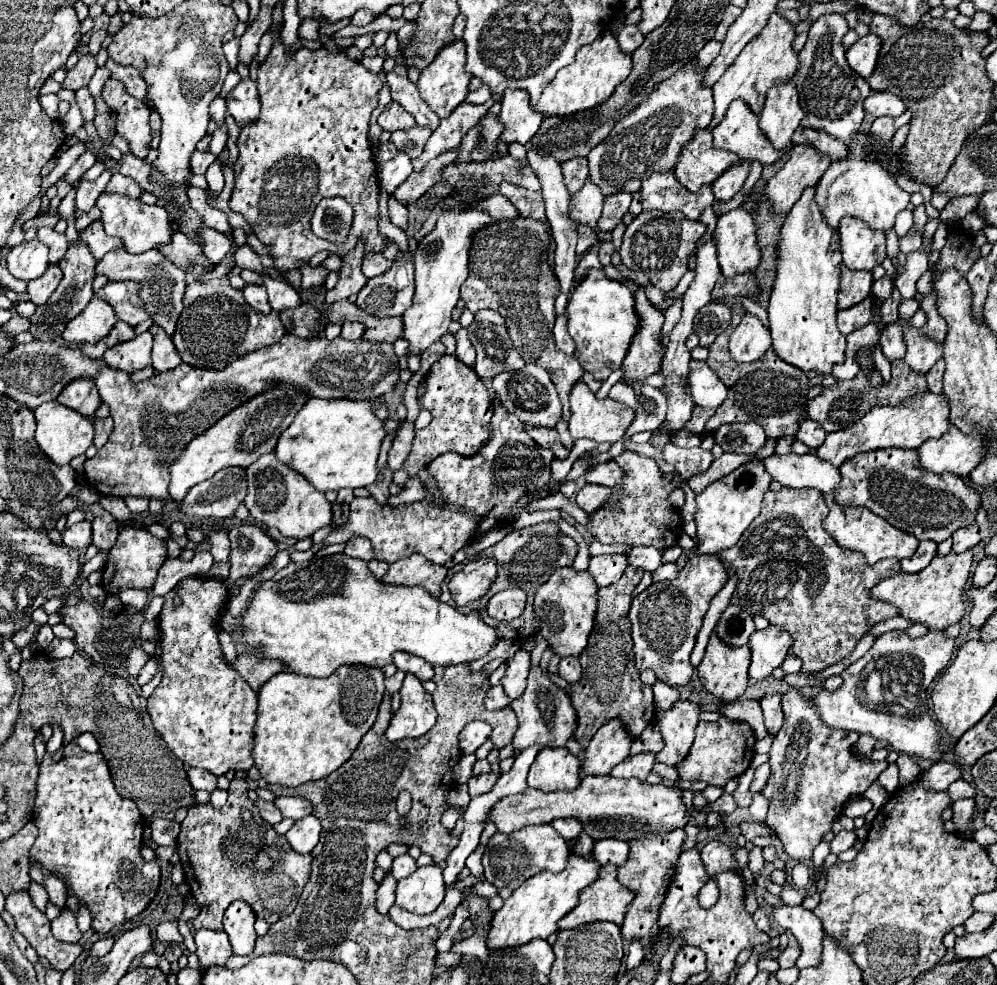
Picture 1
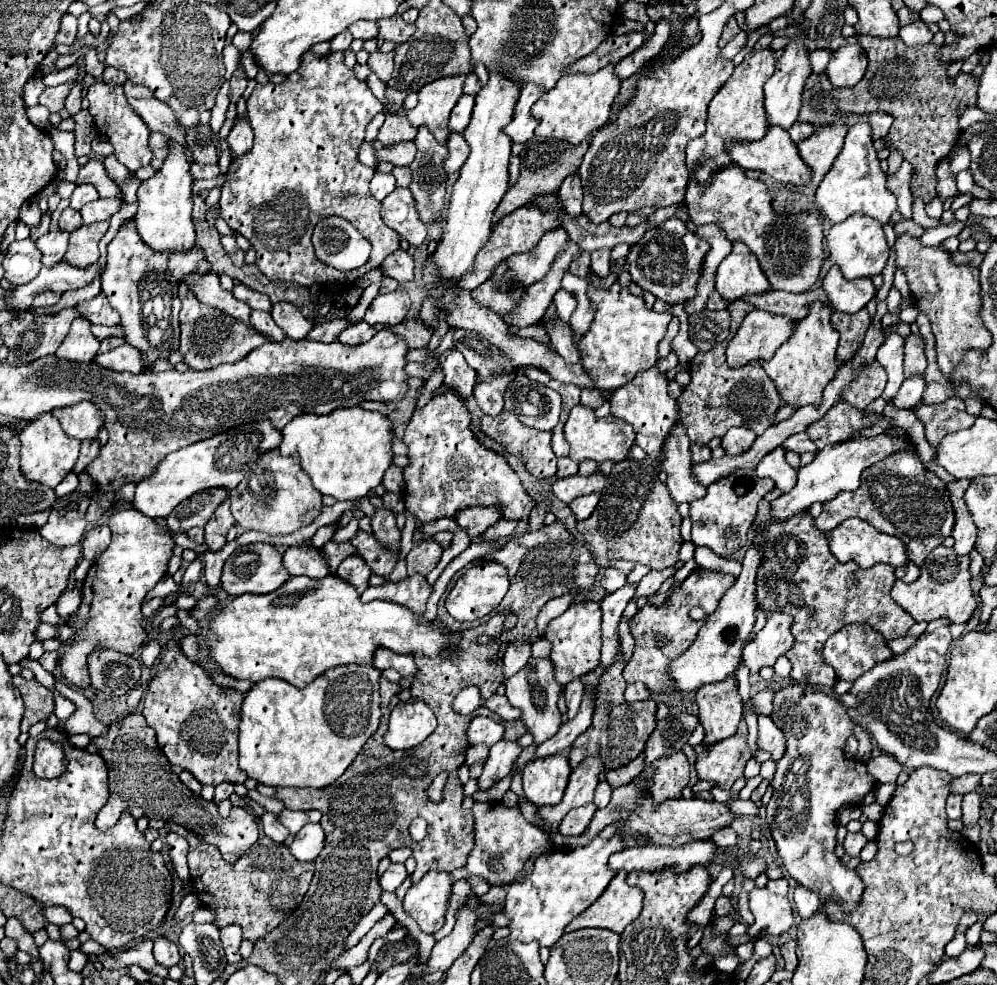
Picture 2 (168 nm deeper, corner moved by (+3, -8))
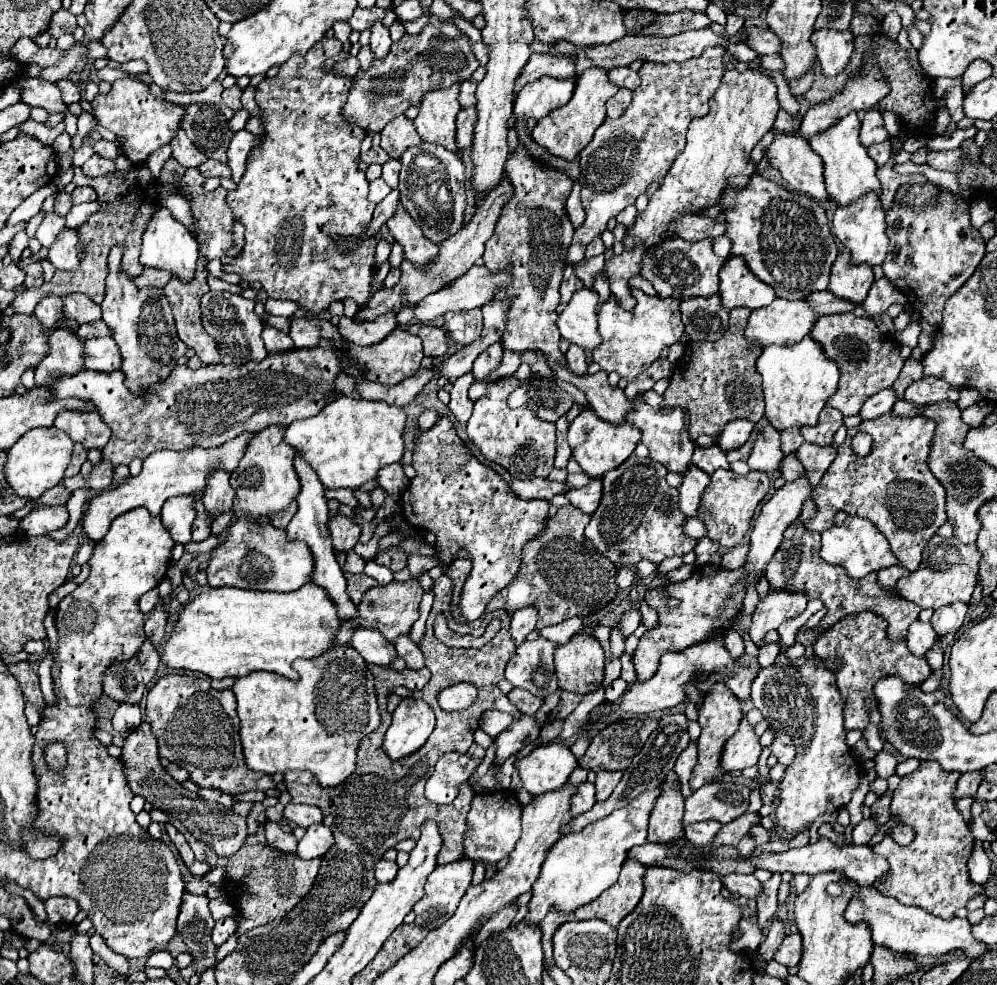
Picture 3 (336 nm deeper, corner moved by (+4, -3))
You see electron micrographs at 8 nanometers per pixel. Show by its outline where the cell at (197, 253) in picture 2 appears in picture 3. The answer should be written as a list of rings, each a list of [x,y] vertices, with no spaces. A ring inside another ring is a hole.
[[[146,267],[144,273],[134,279],[136,287],[140,287],[140,289],[144,289],[144,287],[158,287],[158,289],[162,289],[168,281],[170,281],[170,273],[168,271],[152,269],[152,267]]]

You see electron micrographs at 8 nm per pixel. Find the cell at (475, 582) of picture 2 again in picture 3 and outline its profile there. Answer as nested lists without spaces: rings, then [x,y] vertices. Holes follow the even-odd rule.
[[[442,417],[430,431],[418,435],[412,465],[416,469],[416,477],[410,481],[410,487],[402,493],[402,517],[406,519],[410,527],[426,529],[436,535],[436,553],[438,553],[440,565],[450,565],[456,559],[458,551],[468,553],[472,561],[472,571],[470,571],[470,577],[466,583],[466,595],[462,595],[460,607],[466,621],[474,621],[484,613],[494,593],[502,591],[518,575],[520,561],[522,561],[522,547],[524,543],[528,543],[530,539],[534,539],[536,535],[544,531],[550,503],[540,499],[524,501],[512,495],[508,491],[508,483],[502,481],[498,473],[478,463],[478,459],[468,451],[468,447],[456,435],[454,425],[446,417]]]

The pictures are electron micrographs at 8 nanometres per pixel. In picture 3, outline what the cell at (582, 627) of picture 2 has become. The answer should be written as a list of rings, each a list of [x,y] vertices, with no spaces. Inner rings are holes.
[[[584,627],[566,645],[560,645],[554,653],[558,687],[586,695],[588,687],[596,691],[604,681],[604,649],[590,635],[594,627]]]

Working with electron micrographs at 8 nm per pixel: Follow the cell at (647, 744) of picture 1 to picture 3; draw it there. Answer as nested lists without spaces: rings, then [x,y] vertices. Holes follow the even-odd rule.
[[[600,771],[596,775],[596,799],[598,801],[606,801],[610,797],[610,793],[614,791],[616,783],[620,781],[622,773],[616,771],[616,773],[610,773],[610,771]]]

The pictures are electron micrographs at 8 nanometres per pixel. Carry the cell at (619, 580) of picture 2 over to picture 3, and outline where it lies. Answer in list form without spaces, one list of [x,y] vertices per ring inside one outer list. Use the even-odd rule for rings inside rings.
[[[620,567],[618,575],[616,575],[616,583],[618,583],[620,589],[634,585],[636,583],[636,571],[632,567]]]

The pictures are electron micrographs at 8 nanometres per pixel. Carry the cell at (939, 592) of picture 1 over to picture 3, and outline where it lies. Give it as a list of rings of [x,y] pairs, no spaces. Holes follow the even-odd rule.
[[[934,535],[926,543],[920,569],[900,579],[898,591],[904,599],[930,609],[938,609],[942,605],[950,605],[956,601],[968,603],[978,583],[978,563],[980,563],[980,551],[976,545],[964,545],[956,537],[946,539],[946,537]]]

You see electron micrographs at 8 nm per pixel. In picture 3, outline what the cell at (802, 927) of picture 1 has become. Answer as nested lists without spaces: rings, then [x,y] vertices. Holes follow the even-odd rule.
[[[730,873],[722,877],[722,887],[728,889],[730,893],[746,895],[746,897],[758,897],[760,893],[760,883],[754,875],[740,875],[740,873]]]

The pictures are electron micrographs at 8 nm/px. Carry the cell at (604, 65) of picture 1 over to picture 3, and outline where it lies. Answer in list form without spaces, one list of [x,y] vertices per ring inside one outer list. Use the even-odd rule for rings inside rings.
[[[600,67],[586,69],[578,77],[578,83],[576,83],[572,99],[564,107],[554,109],[552,113],[540,119],[534,127],[534,131],[530,133],[530,137],[536,143],[540,143],[546,151],[550,151],[552,155],[562,157],[566,161],[572,161],[592,141],[594,131],[604,123],[604,119],[606,119],[606,107],[604,107],[604,103],[616,91],[618,91],[618,87],[608,81],[608,75],[606,75],[604,69],[600,69]]]

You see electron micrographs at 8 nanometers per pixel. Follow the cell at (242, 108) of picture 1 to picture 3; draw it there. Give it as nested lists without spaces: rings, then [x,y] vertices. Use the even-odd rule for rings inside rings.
[[[250,131],[234,133],[234,139],[228,147],[228,167],[232,169],[232,181],[238,183],[246,169],[246,159],[250,151],[258,145],[258,139]]]

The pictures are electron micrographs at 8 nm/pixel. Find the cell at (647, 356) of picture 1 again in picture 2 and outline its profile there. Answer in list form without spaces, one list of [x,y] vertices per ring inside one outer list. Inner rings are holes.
[[[655,364],[655,368],[639,372],[637,380],[631,380],[629,384],[613,390],[609,404],[611,404],[611,414],[615,418],[629,422],[635,428],[635,442],[649,454],[649,458],[661,460],[661,444],[679,416],[677,400],[669,396],[667,374],[661,372],[657,364]]]

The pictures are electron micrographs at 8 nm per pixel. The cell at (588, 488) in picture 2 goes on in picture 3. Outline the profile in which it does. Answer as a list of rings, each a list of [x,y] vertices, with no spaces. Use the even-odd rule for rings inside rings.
[[[540,477],[528,479],[528,481],[512,479],[508,483],[508,487],[520,499],[546,499],[546,501],[550,501],[554,495],[566,491],[566,485],[564,483],[554,483],[554,481],[540,479]]]

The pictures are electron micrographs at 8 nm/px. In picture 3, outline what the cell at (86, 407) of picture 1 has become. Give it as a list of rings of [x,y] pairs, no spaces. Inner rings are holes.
[[[62,411],[54,427],[66,431],[74,443],[82,443],[86,451],[98,449],[102,451],[110,439],[110,429],[100,419],[98,411]]]

